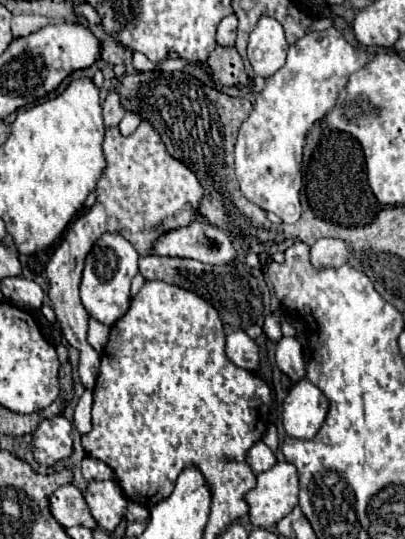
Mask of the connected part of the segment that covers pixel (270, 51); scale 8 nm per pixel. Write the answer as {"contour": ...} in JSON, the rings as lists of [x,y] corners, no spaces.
{"contour":[[[259,18],[255,30],[249,34],[247,58],[257,76],[269,78],[273,76],[283,64],[287,56],[287,40],[283,34],[283,26],[275,22],[275,18]]]}

